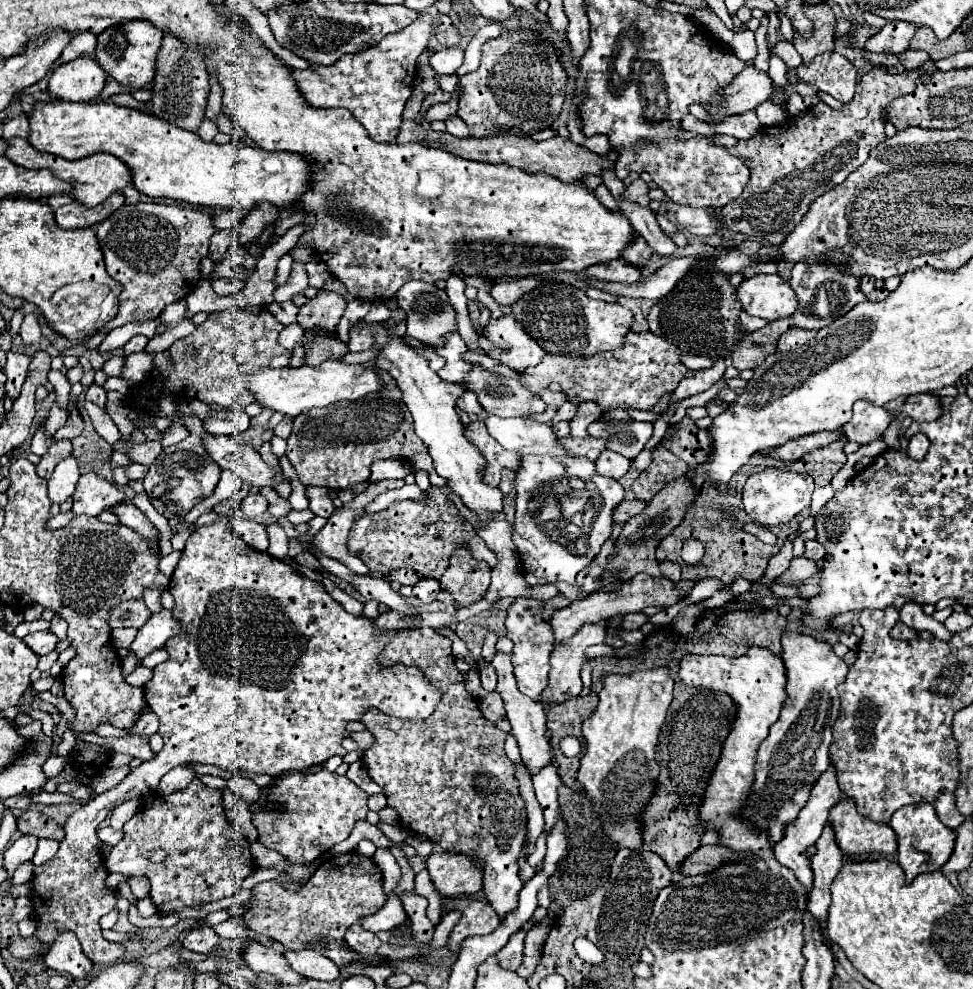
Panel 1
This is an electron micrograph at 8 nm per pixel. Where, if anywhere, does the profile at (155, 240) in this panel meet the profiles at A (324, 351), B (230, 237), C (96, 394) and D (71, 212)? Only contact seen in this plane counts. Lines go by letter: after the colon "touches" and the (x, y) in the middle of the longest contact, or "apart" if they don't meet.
A: apart
B: touches (209, 242)
C: apart
D: touches (109, 216)

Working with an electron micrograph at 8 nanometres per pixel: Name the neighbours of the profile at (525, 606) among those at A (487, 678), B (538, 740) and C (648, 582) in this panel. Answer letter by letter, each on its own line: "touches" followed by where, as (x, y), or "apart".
A: apart
B: touches (516, 681)
C: touches (552, 632)

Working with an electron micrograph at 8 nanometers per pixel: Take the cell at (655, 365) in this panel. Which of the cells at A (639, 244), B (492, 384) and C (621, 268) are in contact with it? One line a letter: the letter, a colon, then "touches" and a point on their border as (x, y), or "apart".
A: apart
B: touches (527, 388)
C: apart

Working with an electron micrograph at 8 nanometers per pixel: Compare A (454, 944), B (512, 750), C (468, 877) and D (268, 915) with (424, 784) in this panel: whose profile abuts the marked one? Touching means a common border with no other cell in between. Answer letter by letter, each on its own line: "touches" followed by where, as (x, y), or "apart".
A: touches (494, 911)
B: touches (505, 752)
C: touches (473, 859)
D: apart

